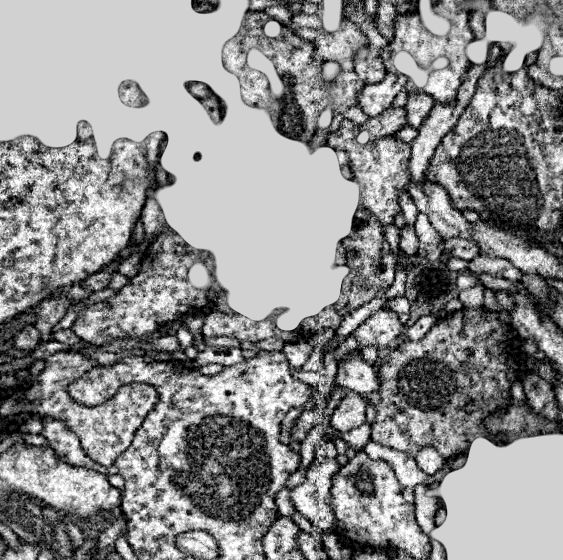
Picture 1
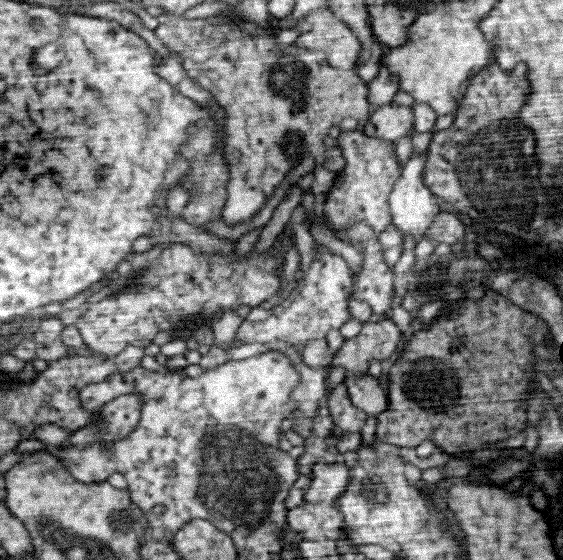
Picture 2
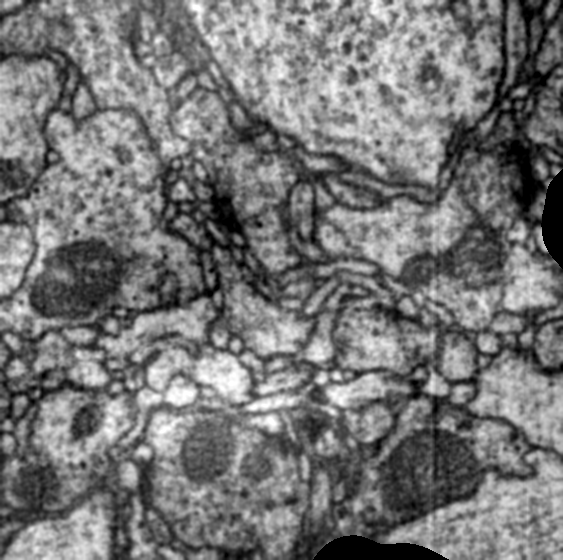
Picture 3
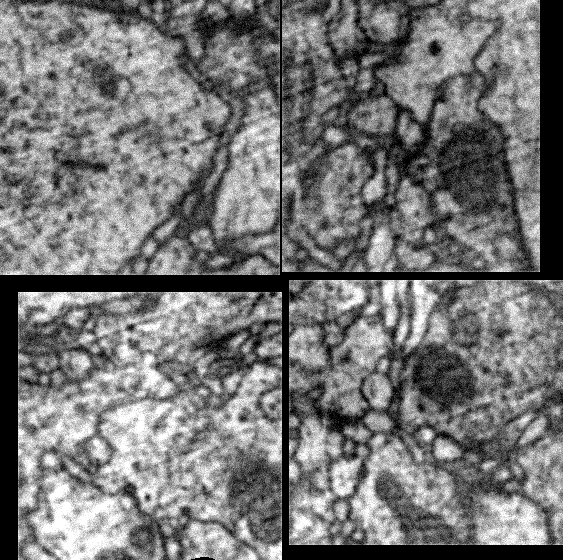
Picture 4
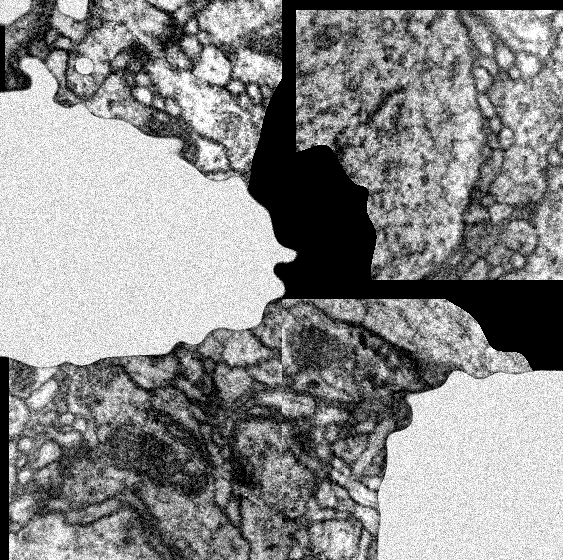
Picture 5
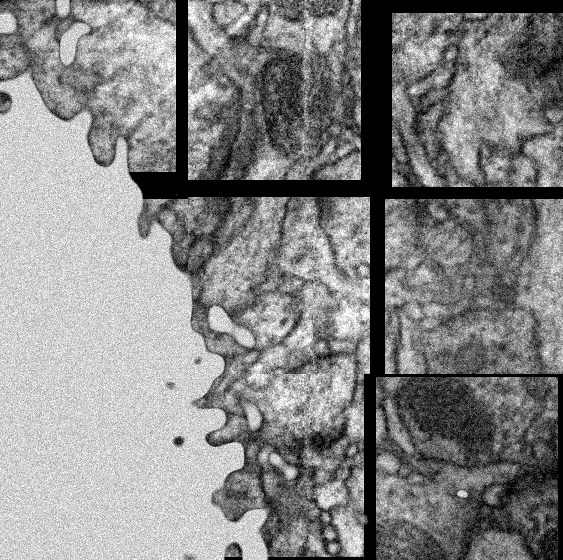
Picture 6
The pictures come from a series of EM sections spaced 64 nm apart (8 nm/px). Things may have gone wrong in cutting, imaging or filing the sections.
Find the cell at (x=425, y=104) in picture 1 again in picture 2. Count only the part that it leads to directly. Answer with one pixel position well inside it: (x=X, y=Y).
(x=425, y=120)

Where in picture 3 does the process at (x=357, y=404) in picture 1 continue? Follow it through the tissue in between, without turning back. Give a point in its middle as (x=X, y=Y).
(x=218, y=369)

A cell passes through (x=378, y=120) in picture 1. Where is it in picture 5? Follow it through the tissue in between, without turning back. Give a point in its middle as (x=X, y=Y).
(x=231, y=385)

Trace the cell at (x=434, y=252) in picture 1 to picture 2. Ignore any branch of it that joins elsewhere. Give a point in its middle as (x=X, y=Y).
(x=424, y=249)

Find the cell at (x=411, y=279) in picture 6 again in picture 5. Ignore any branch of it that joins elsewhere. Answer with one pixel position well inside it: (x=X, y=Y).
(x=349, y=449)

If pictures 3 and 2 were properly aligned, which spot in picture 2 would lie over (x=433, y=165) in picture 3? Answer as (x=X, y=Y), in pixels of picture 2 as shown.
(x=198, y=108)

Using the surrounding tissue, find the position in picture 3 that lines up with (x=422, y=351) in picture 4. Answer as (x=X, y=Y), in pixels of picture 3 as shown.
(x=225, y=429)

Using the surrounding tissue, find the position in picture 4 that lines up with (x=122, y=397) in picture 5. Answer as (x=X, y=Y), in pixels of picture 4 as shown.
(x=306, y=33)

